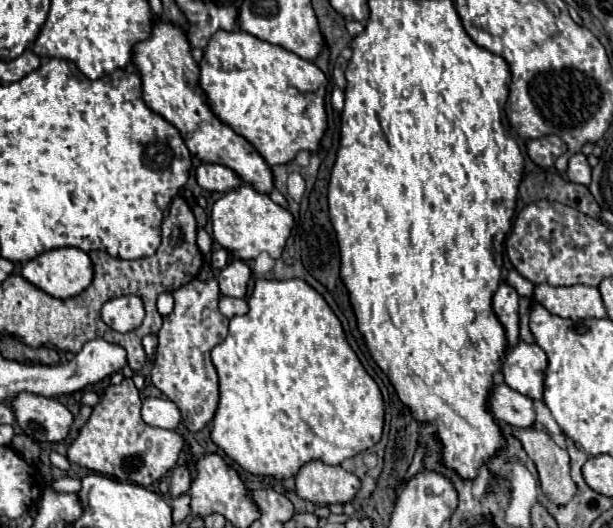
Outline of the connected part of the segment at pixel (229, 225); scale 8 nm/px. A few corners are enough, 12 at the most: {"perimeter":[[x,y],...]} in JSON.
{"perimeter":[[243,183],[211,211],[235,259],[279,259],[293,215]]}

